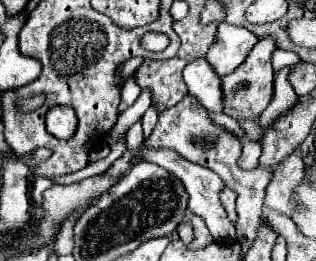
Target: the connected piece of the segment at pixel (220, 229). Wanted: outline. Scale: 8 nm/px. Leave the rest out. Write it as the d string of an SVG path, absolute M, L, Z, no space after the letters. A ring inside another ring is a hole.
M143 150L143 156L145 156L143 160L153 162L153 164L169 170L177 178L181 178L181 182L185 184L185 190L189 194L189 210L203 218L203 222L209 228L209 232L215 238L215 242L231 242L231 240L235 240L235 226L233 226L233 222L229 220L225 208L219 202L219 192L221 192L221 188L225 184L213 170L207 170L205 166L199 166L199 164L193 164L193 162L181 158L173 150Z

